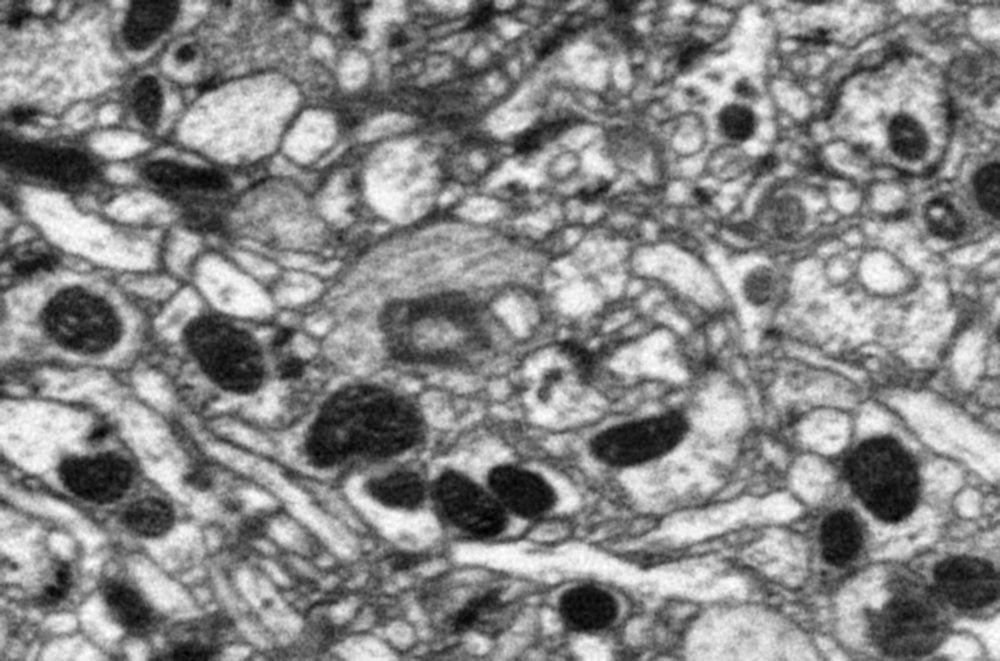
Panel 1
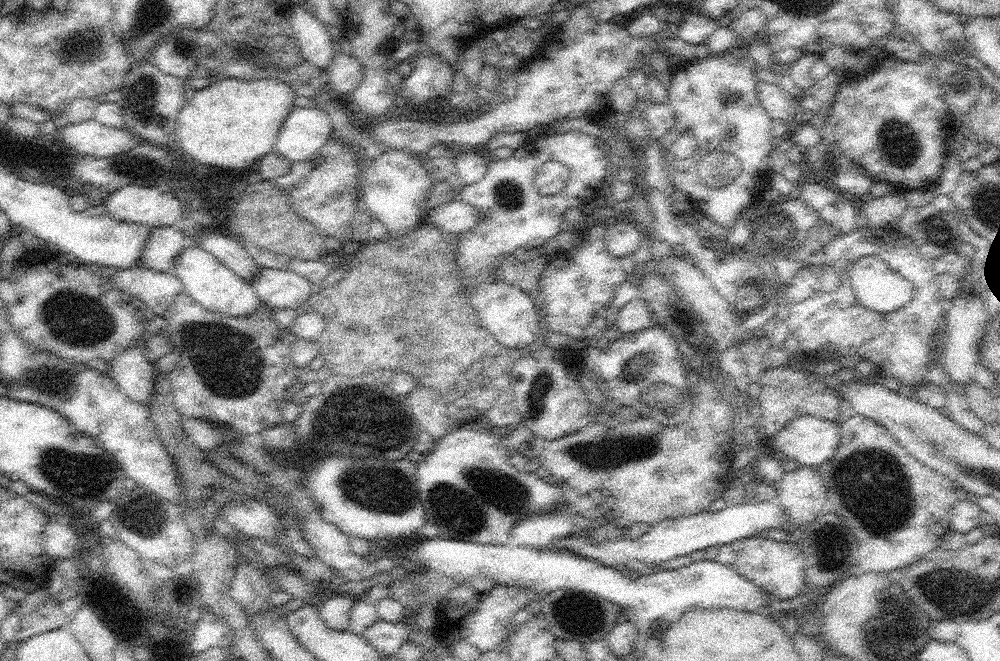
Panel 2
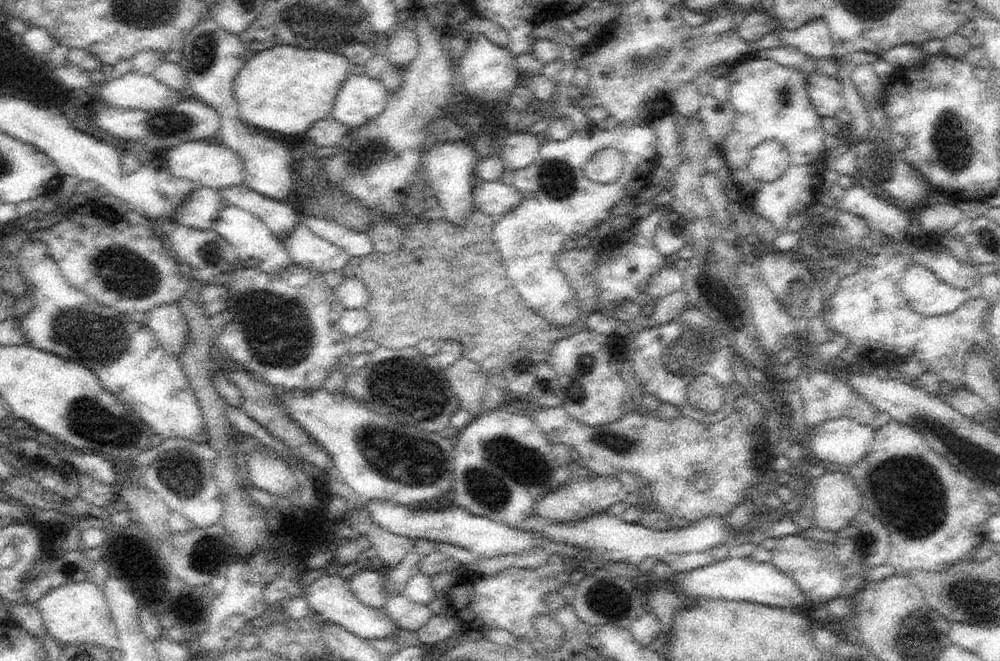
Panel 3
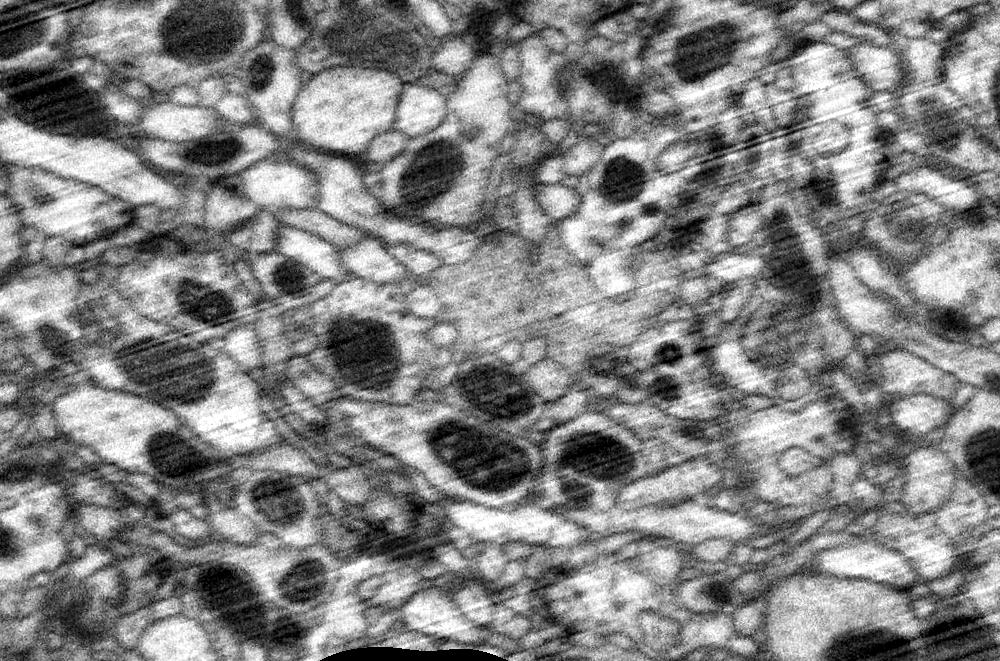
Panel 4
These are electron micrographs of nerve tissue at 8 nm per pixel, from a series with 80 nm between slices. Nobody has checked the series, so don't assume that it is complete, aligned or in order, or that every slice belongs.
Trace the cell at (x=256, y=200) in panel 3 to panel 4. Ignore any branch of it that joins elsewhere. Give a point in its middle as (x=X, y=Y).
(x=314, y=220)

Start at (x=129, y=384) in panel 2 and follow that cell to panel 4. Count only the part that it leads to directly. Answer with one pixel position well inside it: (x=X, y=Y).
(x=243, y=342)

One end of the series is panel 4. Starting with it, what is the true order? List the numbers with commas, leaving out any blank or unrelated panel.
4, 3, 2, 1

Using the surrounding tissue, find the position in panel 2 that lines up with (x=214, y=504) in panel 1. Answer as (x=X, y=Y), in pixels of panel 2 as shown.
(x=203, y=505)

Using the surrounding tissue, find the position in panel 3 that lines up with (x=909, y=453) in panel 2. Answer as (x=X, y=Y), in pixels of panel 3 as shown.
(x=945, y=460)

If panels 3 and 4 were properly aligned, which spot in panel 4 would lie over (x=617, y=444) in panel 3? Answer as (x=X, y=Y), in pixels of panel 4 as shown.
(x=706, y=436)

